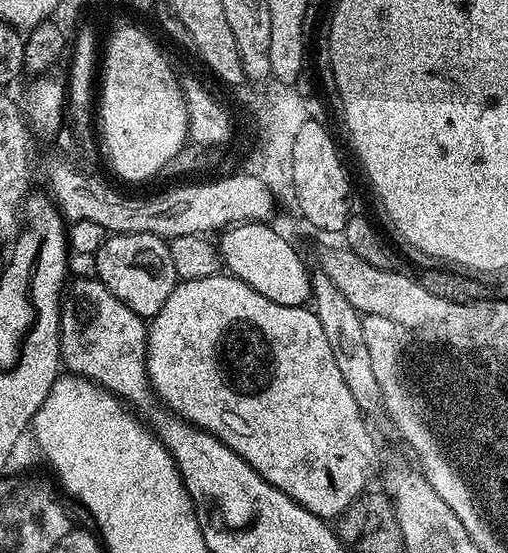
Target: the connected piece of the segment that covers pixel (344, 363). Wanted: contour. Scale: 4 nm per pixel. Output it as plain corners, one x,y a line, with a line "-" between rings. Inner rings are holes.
320,268
311,274
311,309
316,314
319,324
323,324
323,332
327,335
327,344
331,344
331,352
335,352
335,364
339,364
339,372
343,380
347,380
347,388
351,388
351,396
361,405
362,411
369,412
372,406
382,405
381,390
375,380
374,369
371,368
370,353
364,339
362,314
331,284
331,276
324,274

